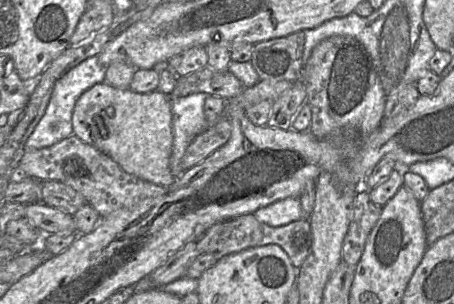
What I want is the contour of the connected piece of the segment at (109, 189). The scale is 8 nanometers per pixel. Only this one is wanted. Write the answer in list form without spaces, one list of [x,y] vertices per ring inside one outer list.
[[[74,134],[41,149],[25,150],[19,165],[28,175],[40,181],[55,180],[81,193],[101,218],[144,199],[164,195],[168,188],[153,184],[125,172],[105,153],[84,143]]]

